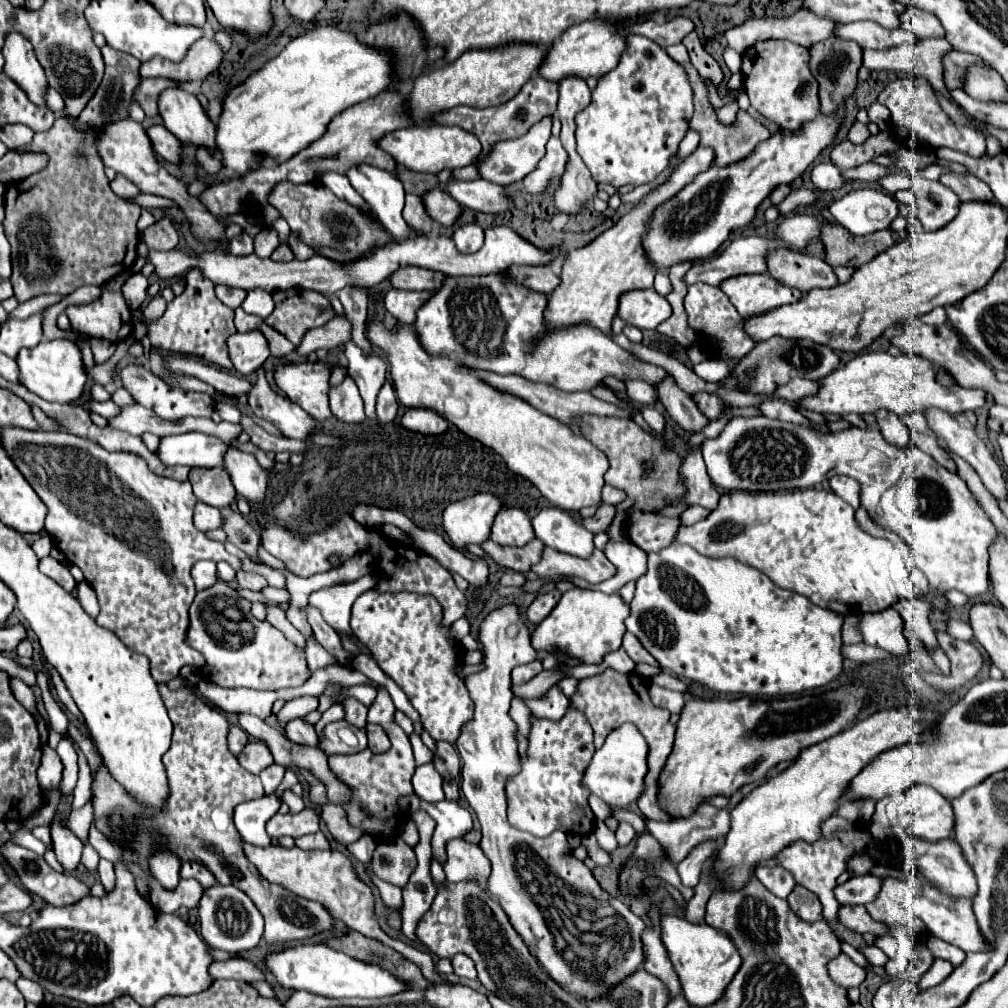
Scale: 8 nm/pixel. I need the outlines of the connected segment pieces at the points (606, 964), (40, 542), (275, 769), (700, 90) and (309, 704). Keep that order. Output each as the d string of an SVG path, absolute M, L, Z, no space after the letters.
M503 605L503 607L499 607L499 609L493 609L491 613L487 613L487 617L483 619L483 623L479 625L479 643L481 643L481 649L483 649L483 661L481 661L481 663L485 665L485 669L481 669L481 671L475 673L475 675L465 677L465 685L467 685L467 689L469 689L469 695L471 695L473 703L475 703L475 711L473 711L471 721L467 721L467 725L463 725L461 733L459 733L457 741L455 741L455 747L457 747L459 757L461 757L461 793L465 795L465 799L469 801L469 805L473 807L473 811L475 811L479 823L481 823L483 839L481 839L479 847L483 849L483 853L487 855L487 859L491 861L491 867L493 867L493 871L491 871L491 875L489 875L489 881L487 881L489 893L499 901L499 905L501 905L503 911L507 913L507 917L509 917L513 929L521 935L521 939L525 941L525 945L529 947L529 951L535 955L535 959L541 963L541 967L547 971L547 975L549 975L555 983L559 983L563 989L567 989L569 993L581 997L581 999L585 999L585 1001L591 1001L591 999L595 1001L595 997L603 997L603 993L607 993L607 989L613 989L615 985L619 985L621 979L627 977L627 973L635 973L635 969L641 967L641 963L643 963L643 943L641 943L641 935L643 935L645 923L643 923L637 915L633 915L633 913L629 911L629 907L627 907L623 901L619 901L619 899L611 897L609 893L605 893L605 891L599 887L599 883L593 879L591 869L589 869L583 861L579 861L579 859L567 855L567 853L569 853L569 843L567 843L563 831L555 831L555 833L551 833L551 837L547 837L547 839L537 839L537 837L533 837L533 835L529 835L529 833L523 833L523 831L513 829L513 827L509 825L509 821L507 821L505 785L507 785L507 781L509 781L511 777L515 777L515 773L519 773L517 723L509 717L509 703L511 703L511 699L513 699L511 671L513 671L513 667L517 667L517 665L525 665L525 663L531 663L531 661L537 659L537 651L531 647L529 637L531 637L531 633L529 633L529 629L527 629L527 625L525 625L525 621L523 621L523 615L521 615L521 611L519 611L519 605Z
M49 535L39 537L31 547L33 547L33 551L37 553L37 557L39 557L39 559L43 559L43 557L47 557L47 555L49 555L49 551L51 551L51 547L53 547L53 539L51 539Z
M277 763L269 765L267 769L263 769L259 777L261 777L261 781L263 781L265 793L275 793L277 787L279 787L279 783L283 781L283 775L285 775L285 767L281 767L281 765L277 765Z
M683 63L683 67L685 67L685 73L687 73L689 81L691 81L693 103L695 103L695 113L693 113L691 121L689 121L689 129L699 133L699 137L701 137L699 147L709 147L709 149L713 149L713 153L715 153L713 165L715 165L715 167L727 167L727 165L731 165L731 163L737 163L737 161L745 159L747 155L751 155L751 153L755 151L755 147L757 147L763 139L769 139L767 127L765 127L763 123L759 123L759 121L755 121L751 115L741 113L741 111L737 113L735 123L731 123L731 125L721 125L721 123L717 121L717 115L715 115L715 111L713 111L709 99L707 99L707 89L705 89L705 85L703 85L703 81L701 81L697 69L695 69L691 63Z
M303 695L303 697L297 697L297 699L291 699L285 703L285 707L279 711L277 719L279 719L279 727L283 727L289 719L295 719L295 717L305 717L307 713L315 711L319 705L319 699L313 697L313 695Z

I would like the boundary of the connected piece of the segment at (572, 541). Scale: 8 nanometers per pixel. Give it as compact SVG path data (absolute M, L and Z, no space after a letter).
M545 507L533 517L535 537L539 537L547 547L575 555L575 557L591 557L593 553L593 533L583 529L579 521L575 521L567 511L559 507Z

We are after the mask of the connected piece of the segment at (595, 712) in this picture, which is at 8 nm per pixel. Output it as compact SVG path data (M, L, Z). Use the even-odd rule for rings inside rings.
M607 667L599 675L581 679L576 693L573 697L569 697L569 701L571 701L571 707L579 709L587 717L589 725L593 727L594 745L597 749L603 745L605 735L609 735L617 725L623 725L627 721L633 723L643 733L643 737L647 739L647 745L649 745L649 757L647 757L649 771L647 771L647 789L643 789L643 797L639 797L637 807L649 819L669 821L669 817L663 811L659 811L659 807L657 807L657 777L673 749L675 725L669 723L667 709L655 707L651 703L649 685L637 673L619 673L611 667Z

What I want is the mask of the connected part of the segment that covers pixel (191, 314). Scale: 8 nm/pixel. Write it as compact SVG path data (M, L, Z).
M191 269L191 273L185 275L185 281L185 291L167 305L167 311L161 319L149 325L147 337L151 341L151 347L169 353L199 357L205 363L231 371L233 365L227 353L227 337L237 333L233 325L233 309L227 309L227 305L217 299L211 281L207 281L207 277L199 273L199 269Z

